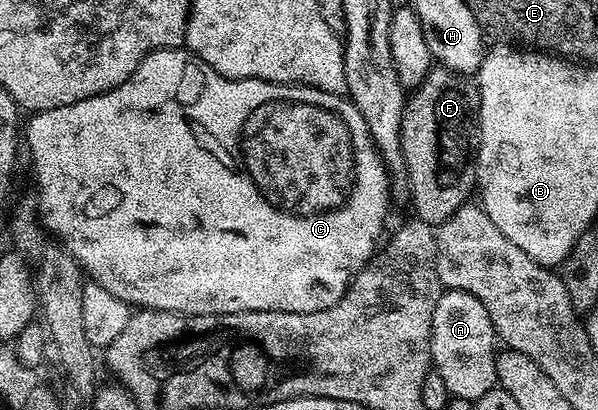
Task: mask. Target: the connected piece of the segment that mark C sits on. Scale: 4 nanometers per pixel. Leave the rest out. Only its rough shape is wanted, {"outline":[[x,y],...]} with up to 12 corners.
{"outline":[[159,48],[29,119],[39,221],[140,310],[334,306],[340,110]]}

